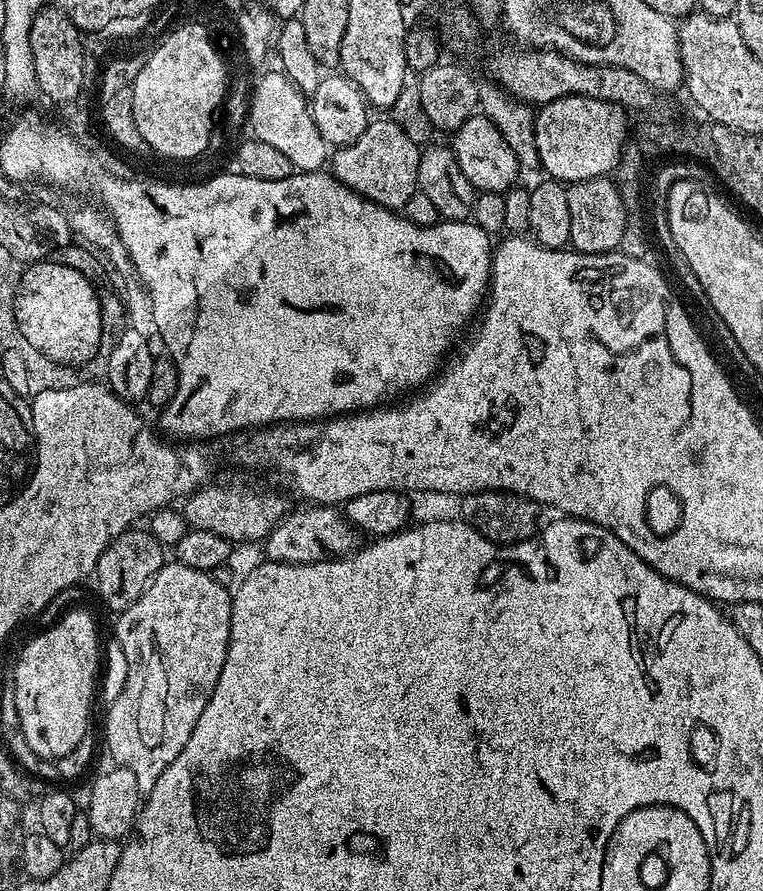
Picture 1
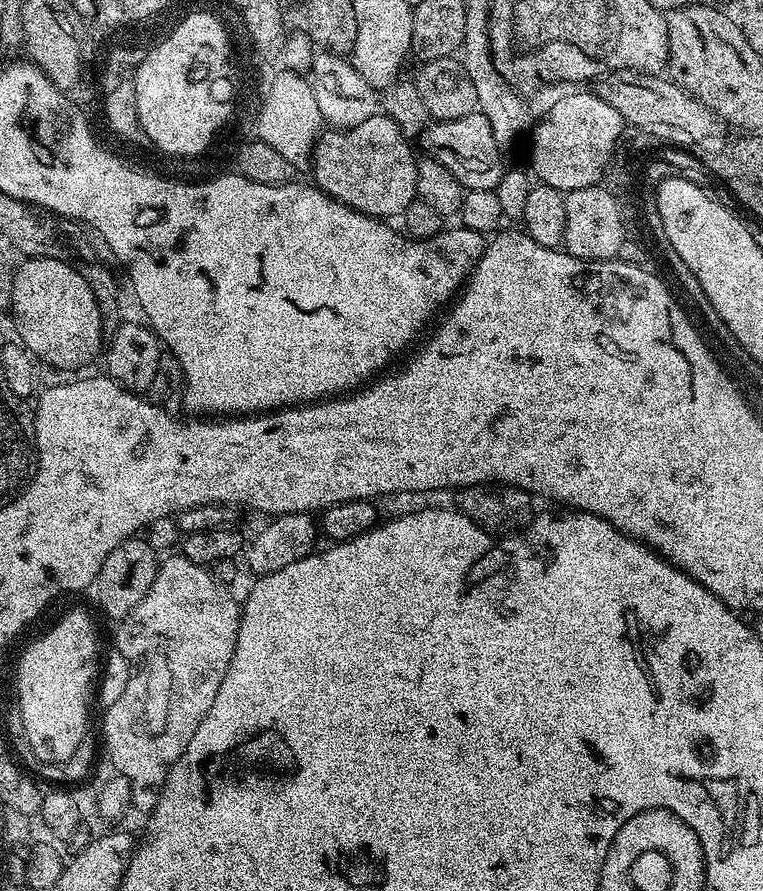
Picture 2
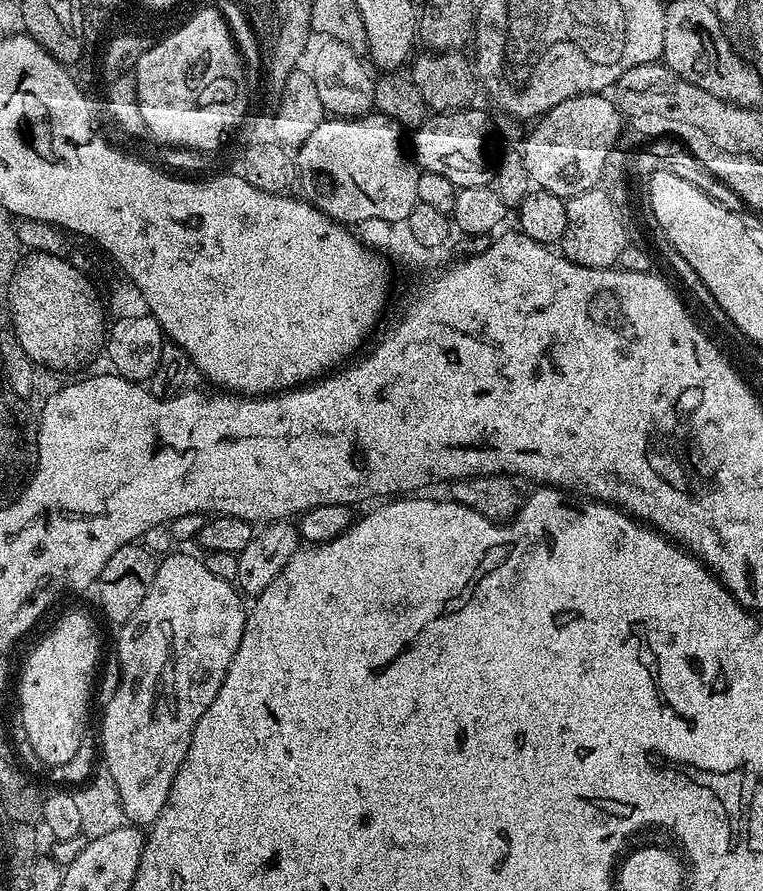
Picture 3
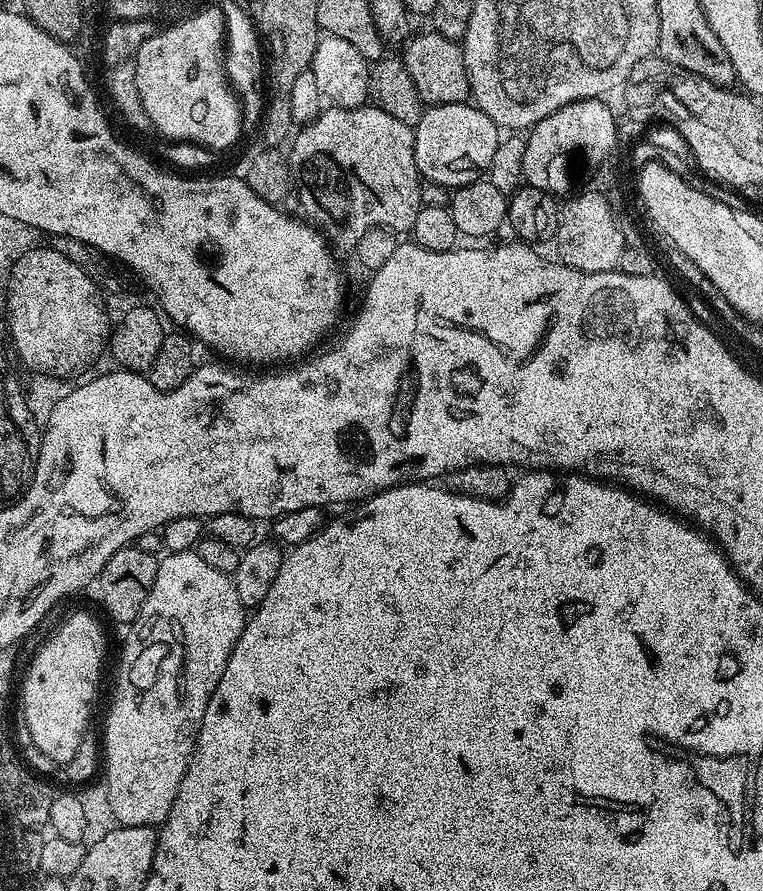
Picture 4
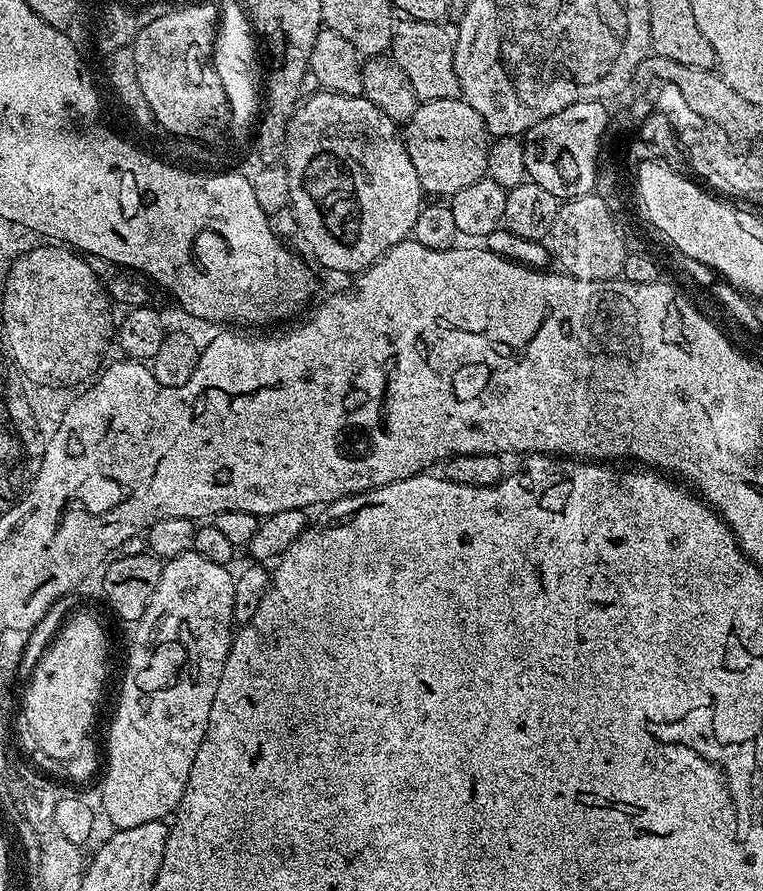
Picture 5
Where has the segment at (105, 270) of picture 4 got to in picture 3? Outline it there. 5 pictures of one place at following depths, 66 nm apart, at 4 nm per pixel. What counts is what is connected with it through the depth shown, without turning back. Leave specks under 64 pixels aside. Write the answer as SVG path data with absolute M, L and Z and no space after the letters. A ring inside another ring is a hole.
M72 233L68 237L68 268L72 268L84 283L88 284L95 297L96 308L100 308L100 342L112 344L112 332L124 324L124 320L152 320L156 324L156 332L161 334L161 345L175 346L176 351L183 353L185 359L189 358L188 348L183 348L180 340L175 340L172 332L164 329L164 323L158 322L156 308L142 298L143 291L140 284L134 283L134 277L129 267L111 251L105 244L96 242L92 236Z

